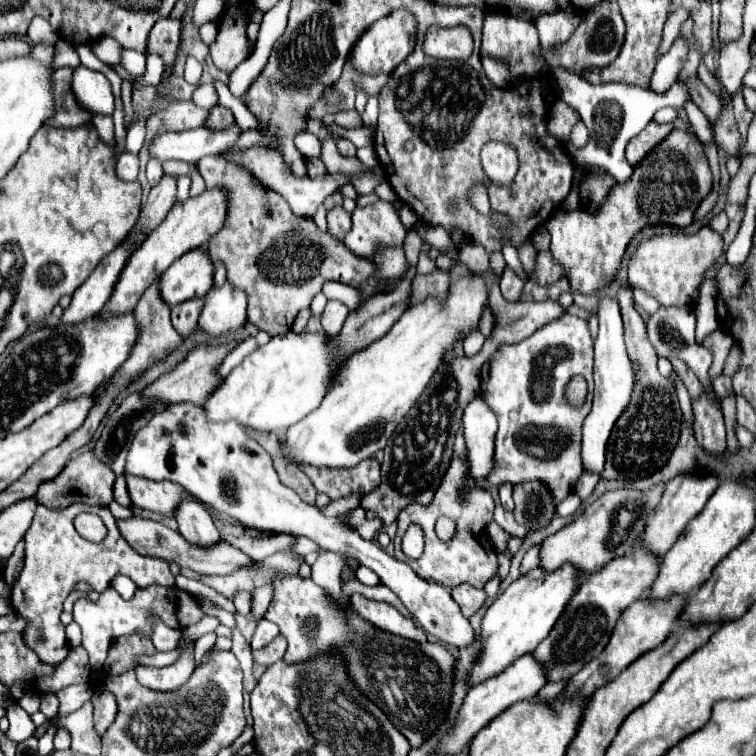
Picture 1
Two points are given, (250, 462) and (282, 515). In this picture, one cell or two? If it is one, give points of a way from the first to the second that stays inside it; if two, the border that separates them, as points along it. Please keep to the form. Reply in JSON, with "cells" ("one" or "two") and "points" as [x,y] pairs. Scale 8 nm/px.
{"cells":"one","points":[[260,489]]}

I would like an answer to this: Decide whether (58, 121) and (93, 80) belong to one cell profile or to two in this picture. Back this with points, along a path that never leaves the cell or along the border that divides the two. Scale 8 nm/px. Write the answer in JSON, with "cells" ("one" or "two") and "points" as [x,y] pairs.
{"cells":"two","points":[[73,70],[73,92],[76,96],[76,101],[78,101],[79,106],[84,107],[84,109],[87,109],[93,115]]}

